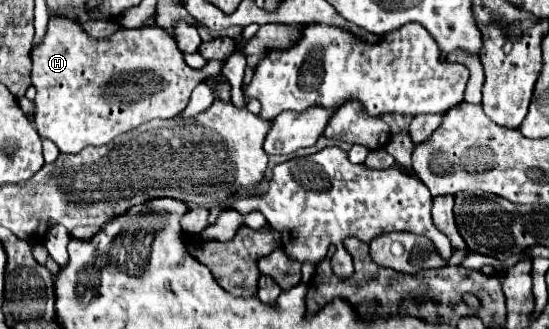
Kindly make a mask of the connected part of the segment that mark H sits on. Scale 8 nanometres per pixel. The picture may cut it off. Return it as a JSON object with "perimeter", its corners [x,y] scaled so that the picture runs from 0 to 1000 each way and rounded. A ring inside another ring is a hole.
{"perimeter":[[[89,52],[78,125],[60,149],[56,252],[67,271],[64,386],[75,416],[93,422],[111,465],[144,465],[158,441],[195,441],[213,410],[250,392],[275,362],[311,362],[337,331],[348,277],[373,240],[395,234],[406,185],[377,185],[373,210],[355,216],[337,191],[333,161],[319,143],[319,112],[290,82],[264,76],[253,88],[217,88],[202,112],[173,119],[158,106],[144,70],[126,58]]]}

